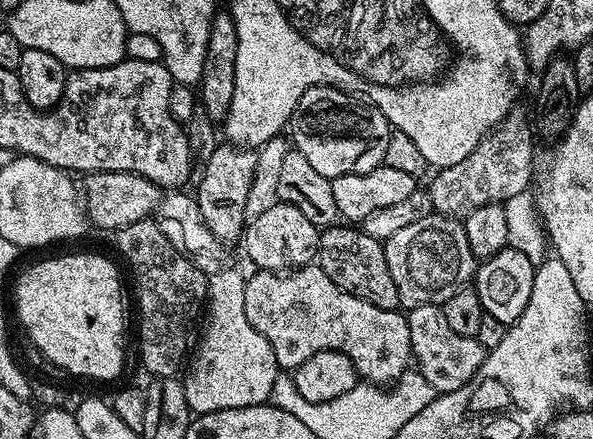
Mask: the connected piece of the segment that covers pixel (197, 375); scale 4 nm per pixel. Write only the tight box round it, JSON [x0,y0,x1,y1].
[181,266,280,413]

